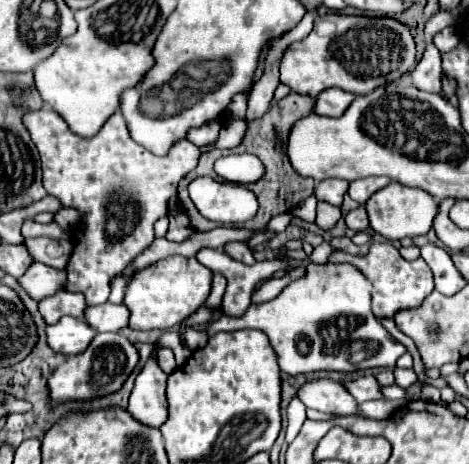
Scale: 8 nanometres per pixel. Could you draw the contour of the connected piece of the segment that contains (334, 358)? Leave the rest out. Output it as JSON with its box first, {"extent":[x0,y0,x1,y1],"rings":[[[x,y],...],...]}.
{"extent":[205,264,405,376],"rings":[[[307,264],[305,276],[289,282],[281,294],[265,304],[251,304],[249,310],[241,318],[221,316],[219,320],[211,322],[205,330],[207,336],[219,334],[223,330],[241,330],[241,328],[255,328],[269,336],[273,350],[279,356],[279,368],[291,376],[309,374],[309,372],[355,372],[367,368],[395,368],[395,362],[401,354],[405,354],[405,346],[399,344],[371,314],[371,282],[363,278],[361,270],[349,264]]]}

